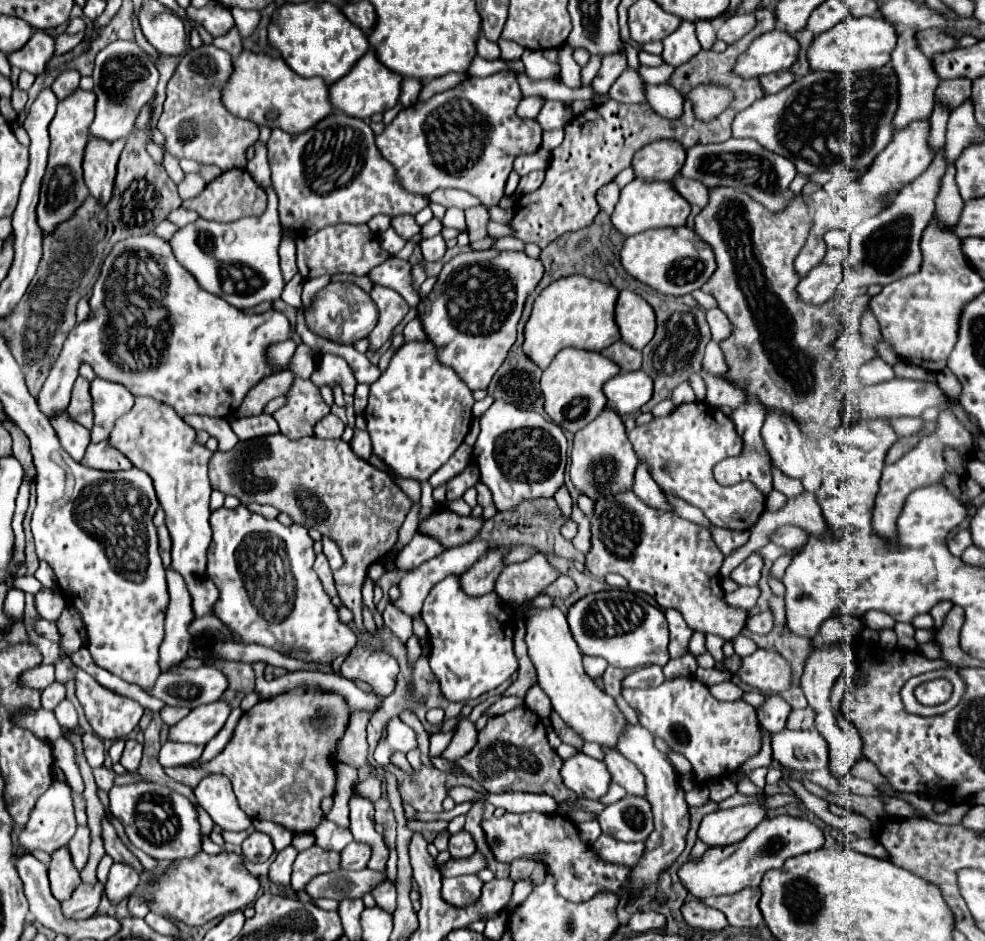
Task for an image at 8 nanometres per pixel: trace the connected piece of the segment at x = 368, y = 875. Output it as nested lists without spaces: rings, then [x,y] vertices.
[[[370,868],[358,870],[358,872],[348,872],[348,870],[338,870],[330,874],[322,874],[314,878],[308,886],[306,892],[312,898],[360,898],[366,888],[376,888],[386,876],[380,872],[374,872]]]

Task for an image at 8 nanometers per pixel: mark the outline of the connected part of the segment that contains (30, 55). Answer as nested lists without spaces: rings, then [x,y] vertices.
[[[36,30],[24,48],[20,48],[14,54],[8,54],[6,58],[12,66],[18,66],[20,70],[38,76],[40,72],[44,72],[48,60],[54,56],[54,50],[56,50],[56,38],[44,30]]]

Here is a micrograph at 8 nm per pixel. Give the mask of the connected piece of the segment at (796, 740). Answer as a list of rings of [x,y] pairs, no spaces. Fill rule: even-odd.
[[[782,730],[772,734],[772,758],[800,774],[828,766],[828,744],[812,730]]]

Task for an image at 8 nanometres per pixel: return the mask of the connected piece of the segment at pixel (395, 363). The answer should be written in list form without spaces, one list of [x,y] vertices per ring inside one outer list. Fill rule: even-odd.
[[[428,340],[402,346],[392,356],[382,376],[374,384],[370,384],[370,398],[364,416],[368,422],[368,434],[374,454],[384,460],[396,476],[414,478],[419,482],[428,480],[464,442],[464,436],[470,430],[468,424],[472,420],[472,404],[474,398],[470,388],[466,388],[466,384],[458,380],[456,372],[450,372],[450,368],[442,368],[442,364],[438,364],[434,346],[430,346]]]

